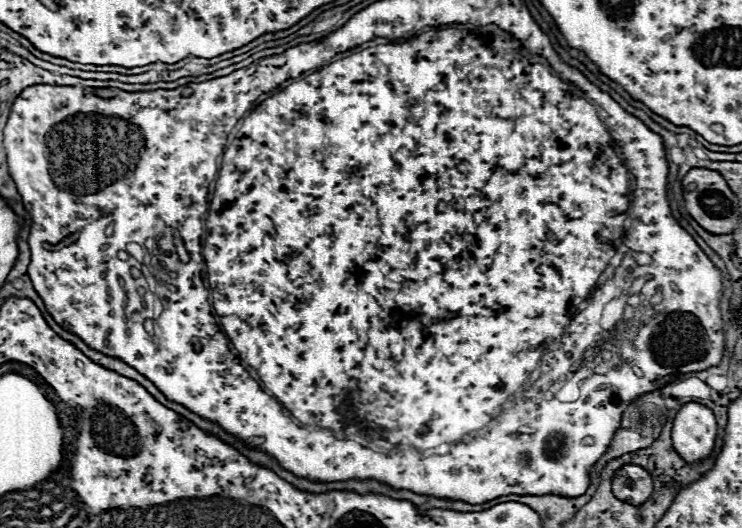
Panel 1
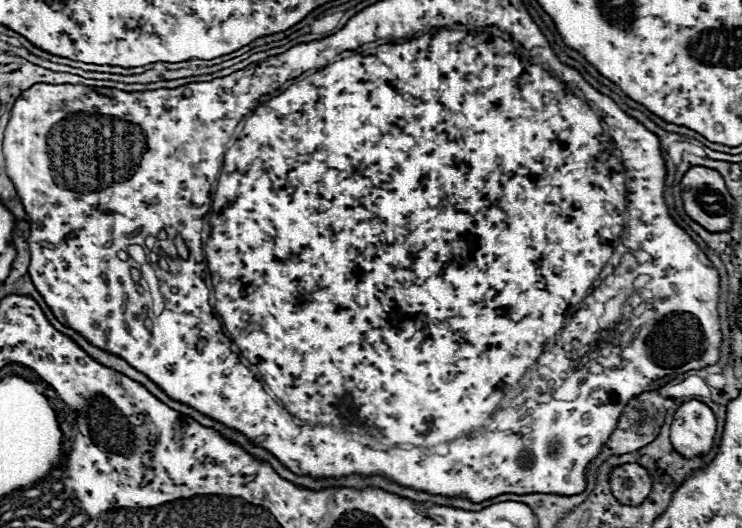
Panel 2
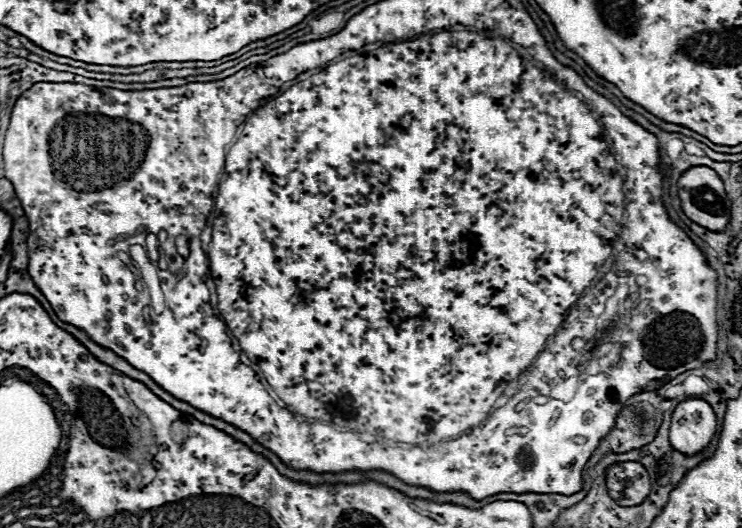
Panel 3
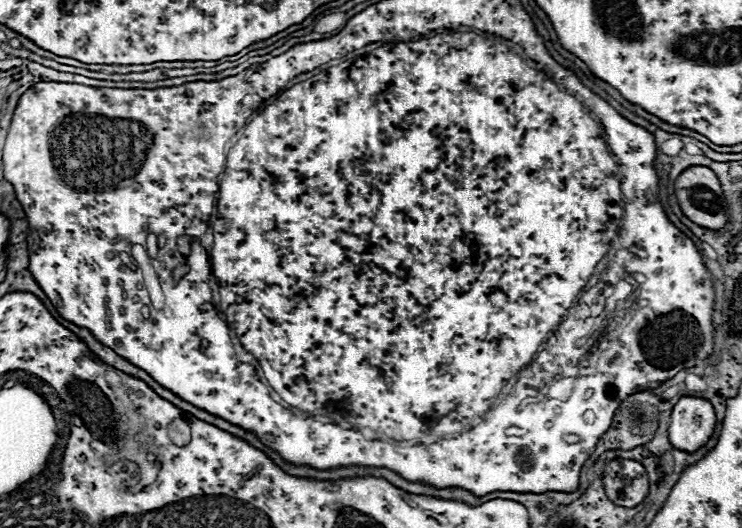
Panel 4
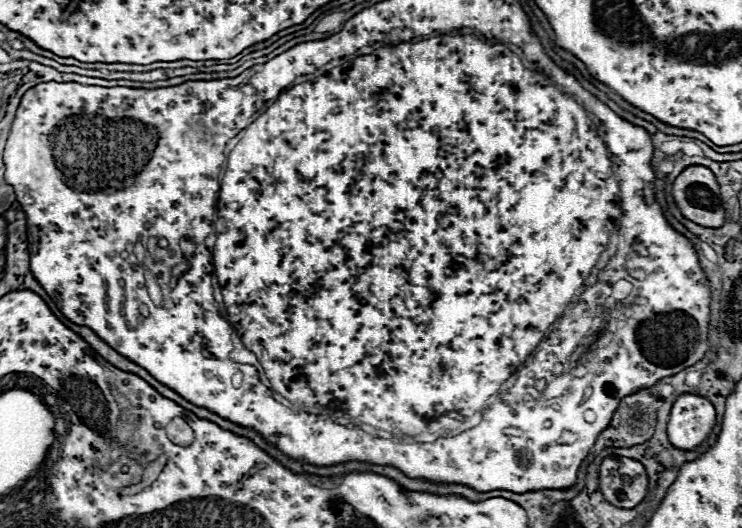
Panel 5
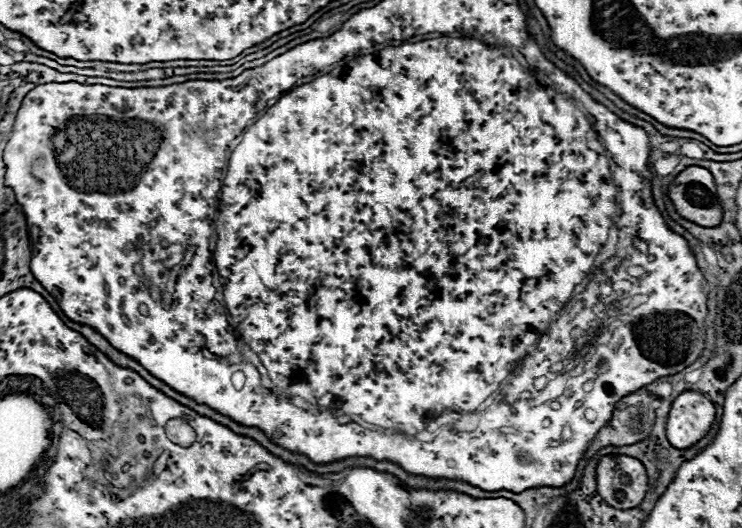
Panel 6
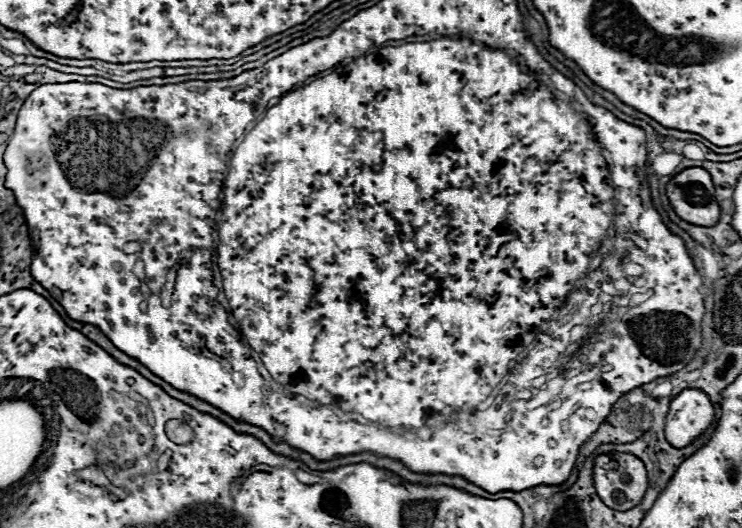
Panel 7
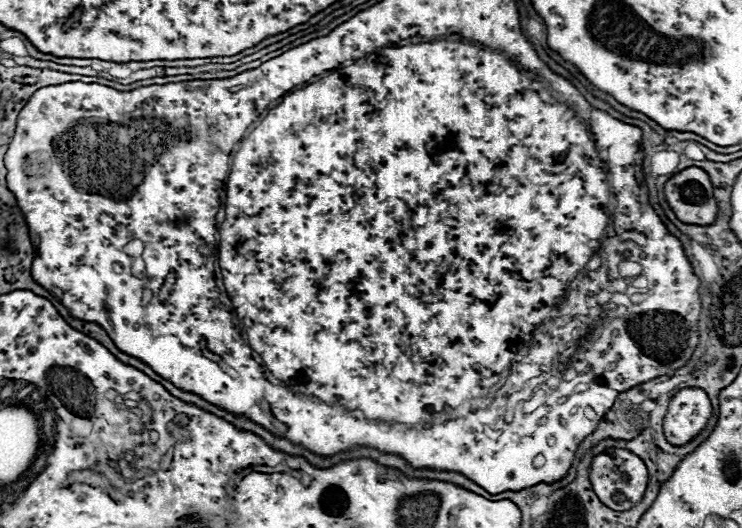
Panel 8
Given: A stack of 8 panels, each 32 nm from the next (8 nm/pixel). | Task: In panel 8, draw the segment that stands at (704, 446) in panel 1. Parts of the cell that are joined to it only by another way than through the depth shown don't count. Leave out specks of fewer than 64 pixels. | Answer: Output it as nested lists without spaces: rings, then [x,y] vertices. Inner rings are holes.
[[[682,388],[670,398],[664,416],[664,436],[670,444],[682,446],[690,442],[712,416],[712,404],[704,390]]]

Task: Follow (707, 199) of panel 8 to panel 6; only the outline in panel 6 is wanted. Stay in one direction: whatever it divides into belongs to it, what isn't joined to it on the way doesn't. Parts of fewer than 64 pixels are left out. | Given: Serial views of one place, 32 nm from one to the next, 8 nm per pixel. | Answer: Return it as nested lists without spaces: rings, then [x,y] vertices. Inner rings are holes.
[[[690,166],[682,170],[668,186],[668,196],[676,212],[698,226],[718,226],[722,208],[716,198],[716,184],[706,168]]]

